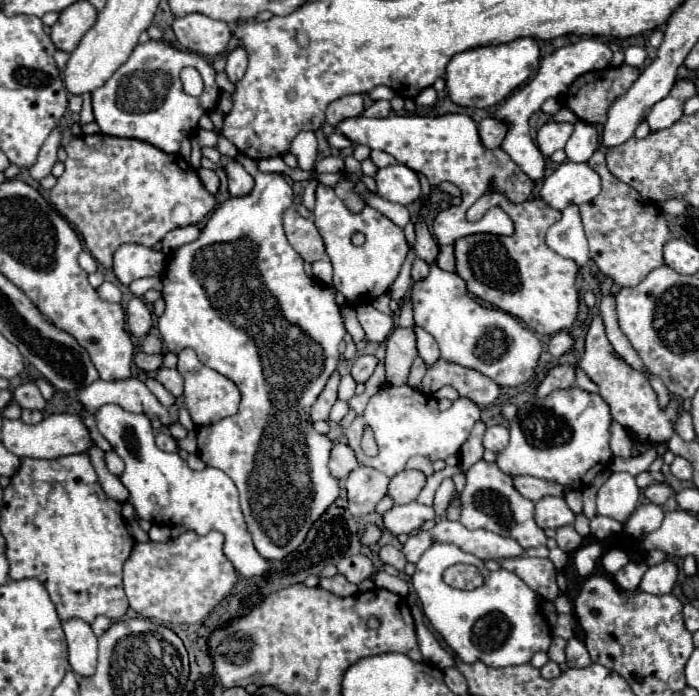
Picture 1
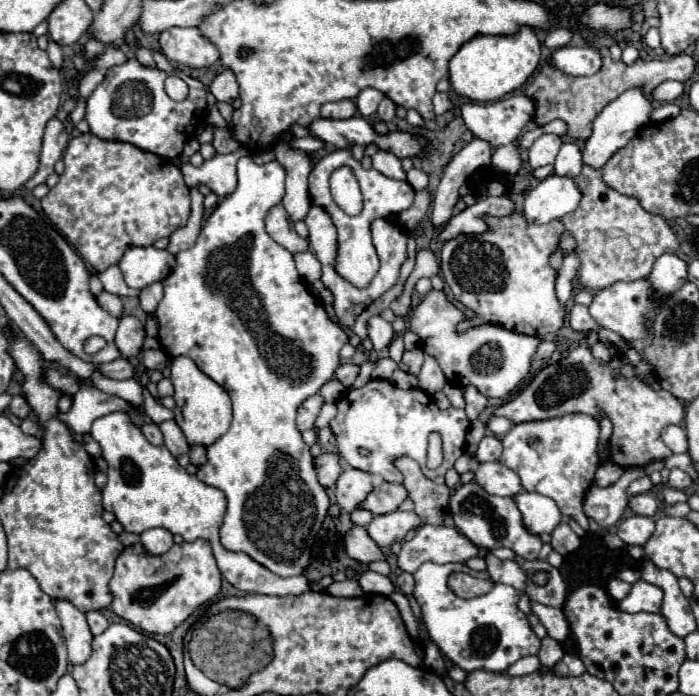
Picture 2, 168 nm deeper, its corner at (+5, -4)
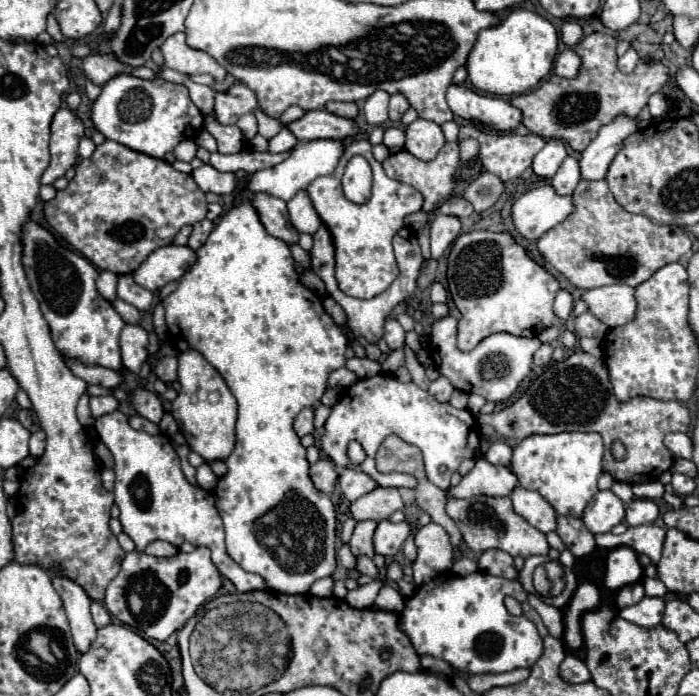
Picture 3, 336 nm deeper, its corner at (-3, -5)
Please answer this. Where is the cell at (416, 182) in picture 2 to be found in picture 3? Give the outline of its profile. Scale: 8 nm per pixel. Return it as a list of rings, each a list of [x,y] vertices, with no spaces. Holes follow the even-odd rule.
[[[417,118],[413,124],[409,124],[405,136],[407,136],[405,150],[409,150],[415,158],[423,162],[431,162],[441,150],[441,146],[445,146],[441,126],[423,118]]]

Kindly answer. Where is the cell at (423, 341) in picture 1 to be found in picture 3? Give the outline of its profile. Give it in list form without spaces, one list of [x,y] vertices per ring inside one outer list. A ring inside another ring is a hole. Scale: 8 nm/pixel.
[[[439,376],[437,380],[433,380],[431,384],[429,384],[429,394],[431,396],[435,396],[435,400],[439,400],[439,402],[447,402],[449,398],[451,398],[451,392],[453,392],[455,388],[451,386],[451,382],[445,378],[445,376]]]

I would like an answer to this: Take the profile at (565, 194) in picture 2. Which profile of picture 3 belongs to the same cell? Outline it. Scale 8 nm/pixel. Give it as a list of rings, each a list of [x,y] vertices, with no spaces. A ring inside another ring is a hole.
[[[539,186],[525,192],[513,204],[513,224],[527,240],[541,238],[573,212],[573,196],[559,196],[553,186]]]

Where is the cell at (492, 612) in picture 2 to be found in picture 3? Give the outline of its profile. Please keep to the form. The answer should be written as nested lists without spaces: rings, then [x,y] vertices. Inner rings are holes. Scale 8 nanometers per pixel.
[[[473,572],[469,576],[457,576],[457,574],[441,574],[423,586],[417,588],[415,596],[407,598],[405,608],[401,612],[401,630],[411,638],[411,644],[415,646],[417,654],[429,654],[435,658],[443,658],[453,668],[459,668],[467,674],[485,674],[485,672],[509,672],[515,668],[531,668],[537,658],[543,654],[543,638],[539,636],[533,622],[529,622],[525,616],[511,616],[503,604],[505,596],[513,596],[519,602],[527,600],[527,592],[523,590],[521,582],[507,580],[491,574]],[[485,650],[489,662],[475,662],[475,656]]]

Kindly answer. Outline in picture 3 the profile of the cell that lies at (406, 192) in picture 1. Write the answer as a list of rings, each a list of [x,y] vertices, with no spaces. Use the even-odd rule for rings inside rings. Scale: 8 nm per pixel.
[[[353,140],[345,148],[335,172],[315,178],[307,186],[307,192],[323,224],[331,230],[333,244],[335,244],[335,262],[337,262],[335,276],[337,276],[339,288],[345,294],[355,296],[355,298],[373,298],[381,294],[399,274],[393,248],[391,248],[391,240],[397,234],[397,230],[403,228],[403,218],[407,214],[421,210],[423,206],[421,192],[409,184],[391,180],[385,174],[381,164],[371,156],[369,140]],[[355,154],[361,154],[373,168],[373,196],[363,206],[349,204],[349,200],[343,196],[343,190],[341,190],[341,174],[349,158]]]

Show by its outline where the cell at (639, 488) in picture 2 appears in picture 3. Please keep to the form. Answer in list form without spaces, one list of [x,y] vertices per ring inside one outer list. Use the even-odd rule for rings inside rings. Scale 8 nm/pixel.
[[[615,480],[611,490],[613,490],[613,492],[615,492],[615,494],[625,502],[625,504],[631,502],[631,500],[635,498],[635,496],[633,496],[633,490],[631,490],[631,484],[627,484],[627,482],[617,482],[617,480]]]

